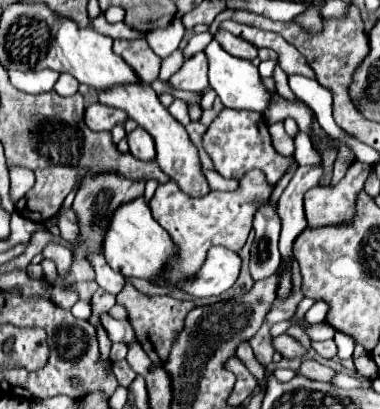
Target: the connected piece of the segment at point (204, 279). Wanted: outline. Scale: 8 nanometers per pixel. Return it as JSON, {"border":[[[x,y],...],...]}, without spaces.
{"border":[[[212,247],[206,257],[206,263],[196,273],[196,281],[188,285],[184,291],[194,297],[220,295],[236,283],[240,267],[242,267],[242,257],[238,253],[226,247]]]}

